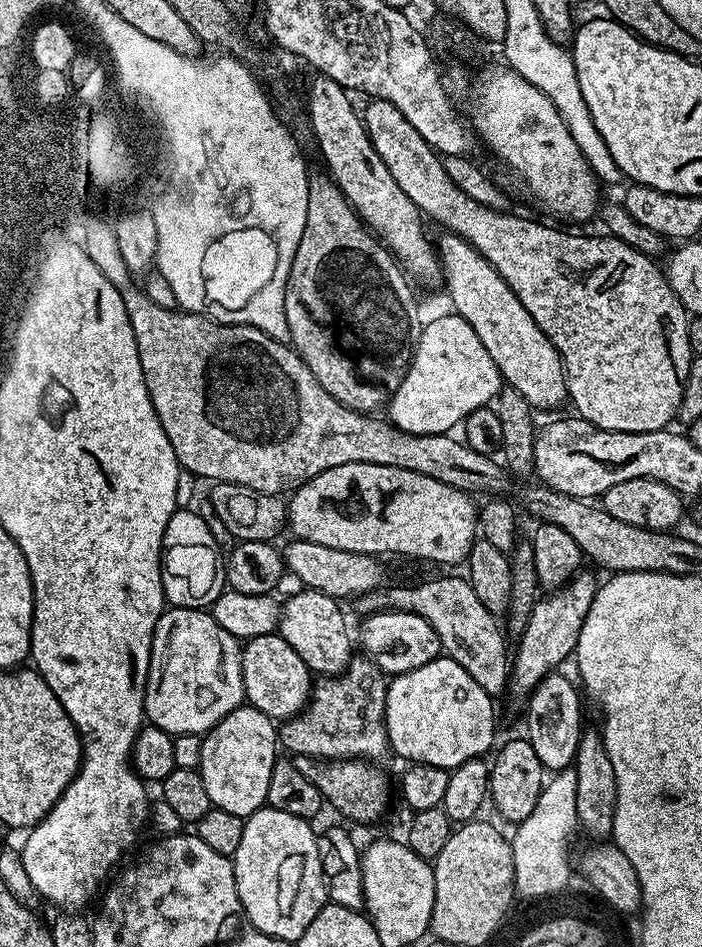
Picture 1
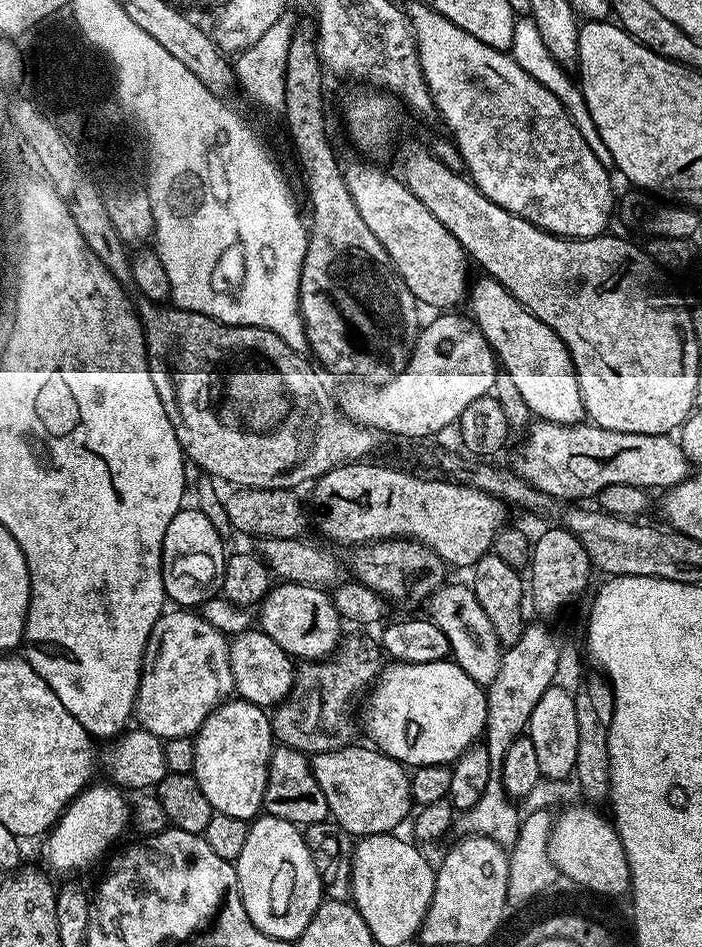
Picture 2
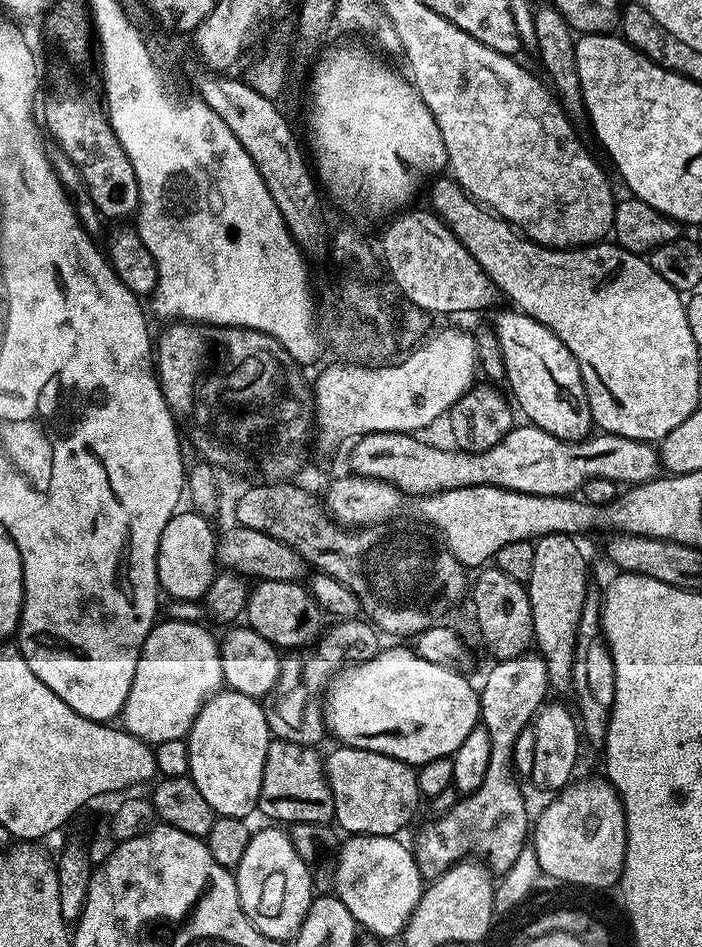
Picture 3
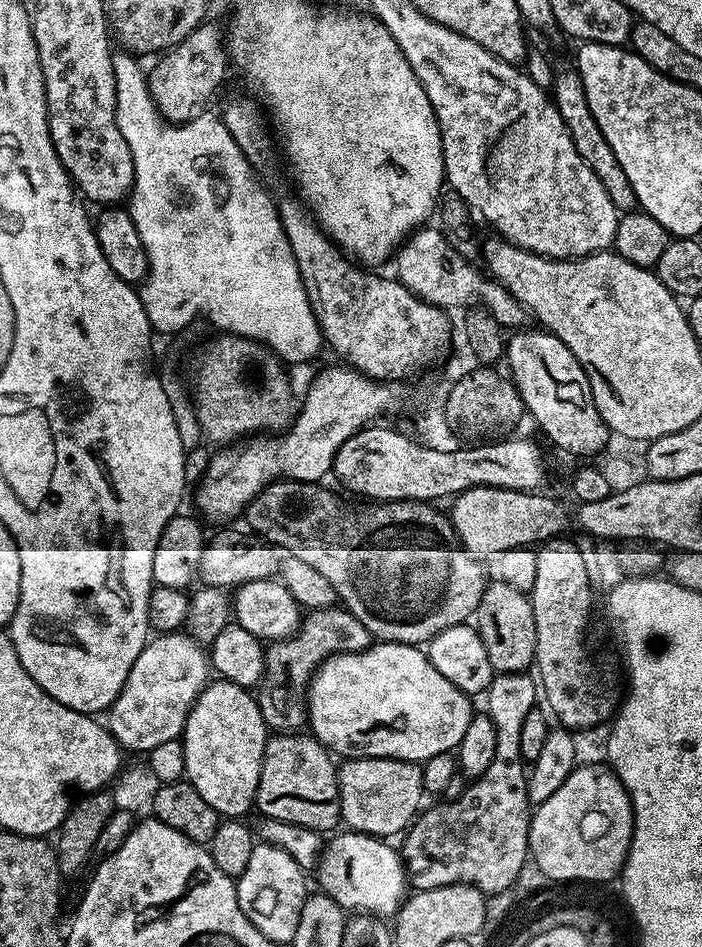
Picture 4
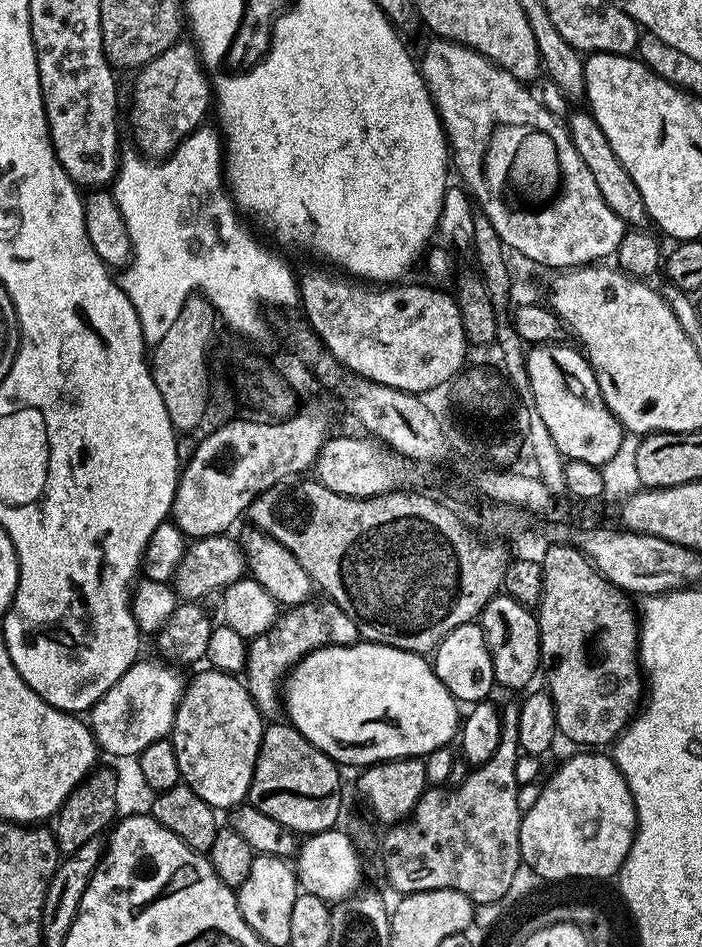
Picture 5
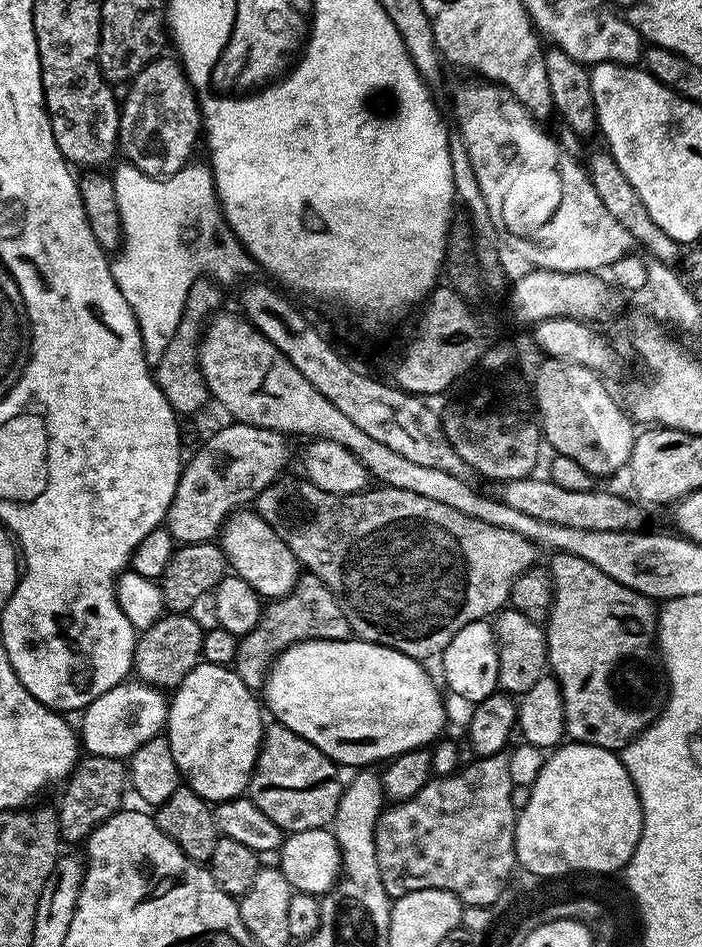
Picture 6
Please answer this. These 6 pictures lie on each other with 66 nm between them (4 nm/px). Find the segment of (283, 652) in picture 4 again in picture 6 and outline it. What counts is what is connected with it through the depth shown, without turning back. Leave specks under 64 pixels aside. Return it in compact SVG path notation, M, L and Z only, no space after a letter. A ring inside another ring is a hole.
M304 574L296 584L296 591L271 601L263 609L254 630L239 637L234 670L247 688L260 690L263 689L277 657L288 648L294 647L295 644L304 644L308 640L347 640L351 636L352 627L342 614L331 590L316 576Z

